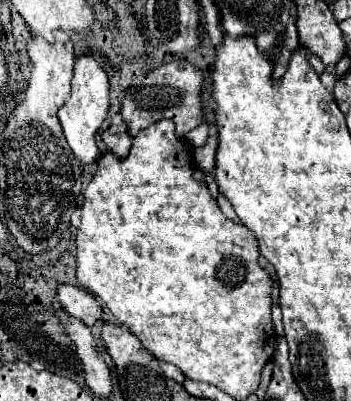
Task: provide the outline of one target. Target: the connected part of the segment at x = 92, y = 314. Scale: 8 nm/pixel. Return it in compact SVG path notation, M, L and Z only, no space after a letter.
M60 284L58 286L58 300L70 316L80 318L82 322L86 322L88 328L92 328L92 324L102 320L102 310L100 310L98 300L90 292L86 292L84 288Z

